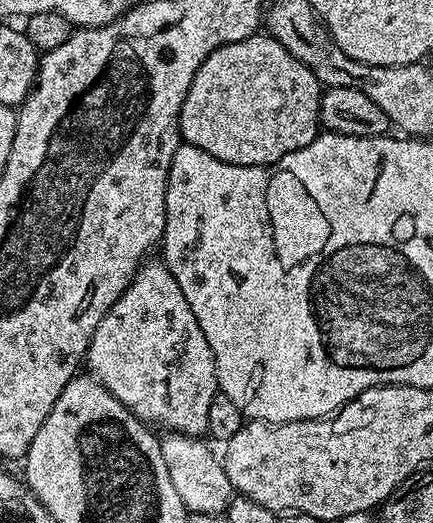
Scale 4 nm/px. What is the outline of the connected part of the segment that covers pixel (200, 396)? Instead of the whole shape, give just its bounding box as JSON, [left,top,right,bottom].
[86,261,218,436]

